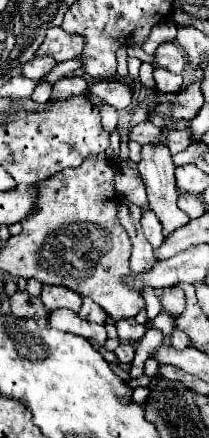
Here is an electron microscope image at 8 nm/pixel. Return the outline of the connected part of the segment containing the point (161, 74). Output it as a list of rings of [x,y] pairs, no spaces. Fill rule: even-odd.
[[[155,68],[153,76],[155,76],[155,82],[157,82],[157,90],[161,90],[161,92],[181,92],[183,76],[179,76],[179,74],[167,74],[167,72],[169,70]]]

